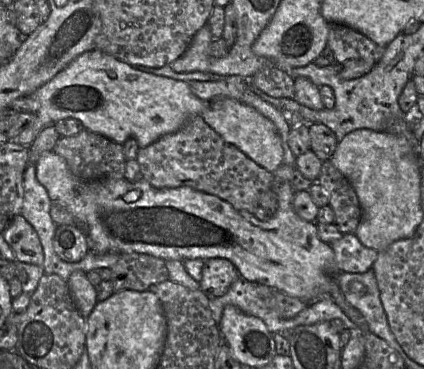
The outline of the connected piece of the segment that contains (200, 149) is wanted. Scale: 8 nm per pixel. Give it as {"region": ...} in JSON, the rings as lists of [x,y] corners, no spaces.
{"region":[[[201,116],[192,117],[178,131],[140,148],[136,161],[143,178],[157,188],[190,187],[214,195],[238,210],[254,213],[260,197],[274,188],[275,175],[238,148],[227,143]]]}

